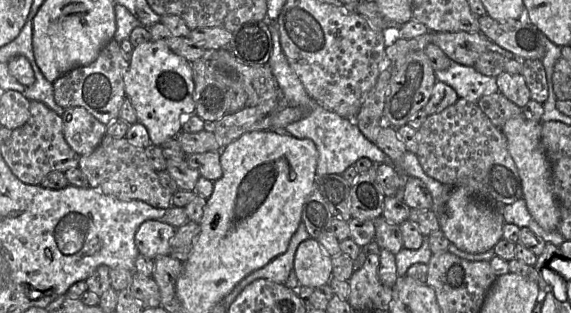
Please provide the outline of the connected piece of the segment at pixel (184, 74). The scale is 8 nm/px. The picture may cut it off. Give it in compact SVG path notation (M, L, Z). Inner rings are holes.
M155 41L138 44L129 55L129 67L124 75L126 97L149 134L150 142L161 145L170 137L182 132L181 118L193 115L194 79L191 63L167 46Z

